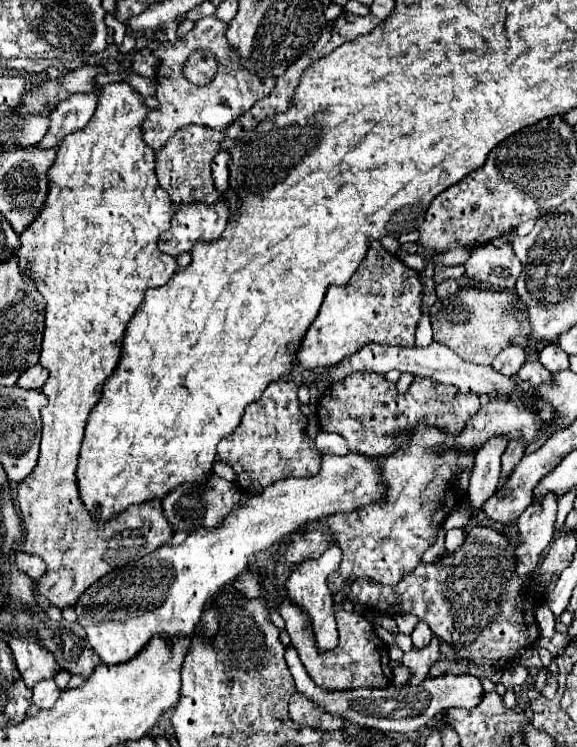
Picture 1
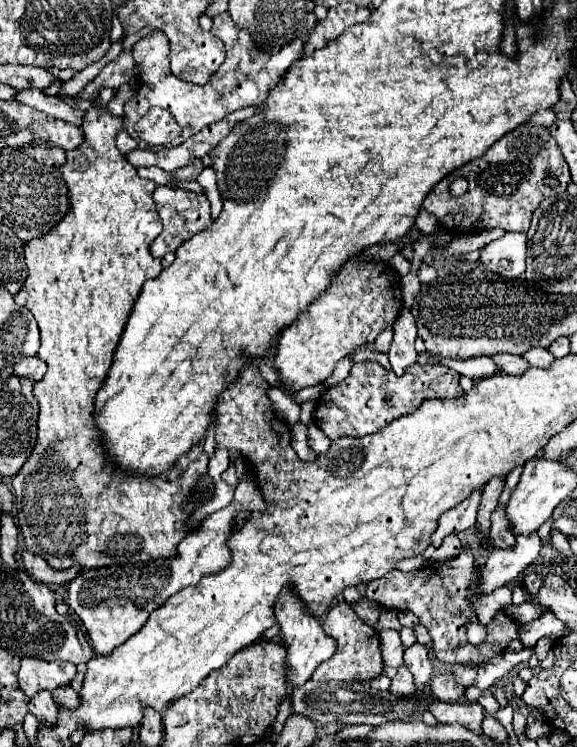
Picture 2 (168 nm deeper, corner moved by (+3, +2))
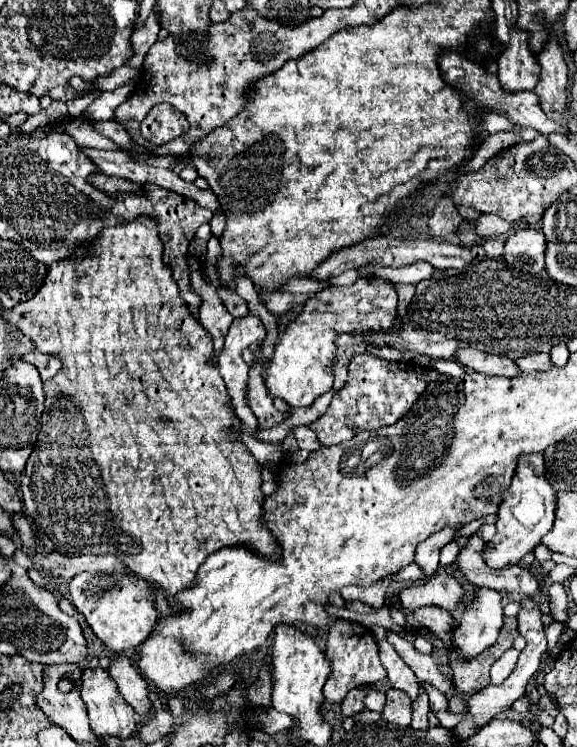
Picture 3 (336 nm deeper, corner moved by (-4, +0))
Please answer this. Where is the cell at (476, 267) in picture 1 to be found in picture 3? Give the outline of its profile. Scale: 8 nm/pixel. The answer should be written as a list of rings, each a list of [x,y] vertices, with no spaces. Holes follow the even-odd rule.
[[[541,229],[515,231],[505,243],[509,267],[536,275],[545,269],[545,235]]]

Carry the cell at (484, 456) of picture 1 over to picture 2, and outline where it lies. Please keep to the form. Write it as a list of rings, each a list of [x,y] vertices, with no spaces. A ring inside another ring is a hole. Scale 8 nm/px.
[[[478,489],[478,493],[472,493],[466,501],[462,501],[460,505],[456,505],[454,509],[446,511],[440,519],[438,519],[438,529],[432,535],[432,545],[440,545],[442,539],[450,533],[460,533],[466,531],[468,527],[476,525],[476,513],[478,513],[478,505],[480,505],[480,497],[482,497],[484,489]]]

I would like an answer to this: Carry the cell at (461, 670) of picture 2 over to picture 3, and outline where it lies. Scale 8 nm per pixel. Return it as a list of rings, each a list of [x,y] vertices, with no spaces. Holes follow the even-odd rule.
[[[387,631],[387,641],[395,647],[397,655],[401,655],[401,659],[411,667],[411,671],[415,673],[415,677],[417,677],[419,681],[429,681],[429,683],[433,683],[437,689],[441,689],[443,693],[449,693],[449,691],[453,689],[453,683],[437,671],[437,665],[435,665],[435,661],[431,659],[431,655],[419,653],[419,651],[411,645],[411,641],[403,639],[403,637],[401,637],[399,633],[395,633],[395,631]]]

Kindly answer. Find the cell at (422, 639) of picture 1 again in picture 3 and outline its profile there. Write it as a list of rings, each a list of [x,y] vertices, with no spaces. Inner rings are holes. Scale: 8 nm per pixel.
[[[421,689],[417,701],[413,703],[413,721],[411,721],[411,727],[413,729],[429,729],[427,713],[429,713],[429,699],[427,699],[425,689]]]

